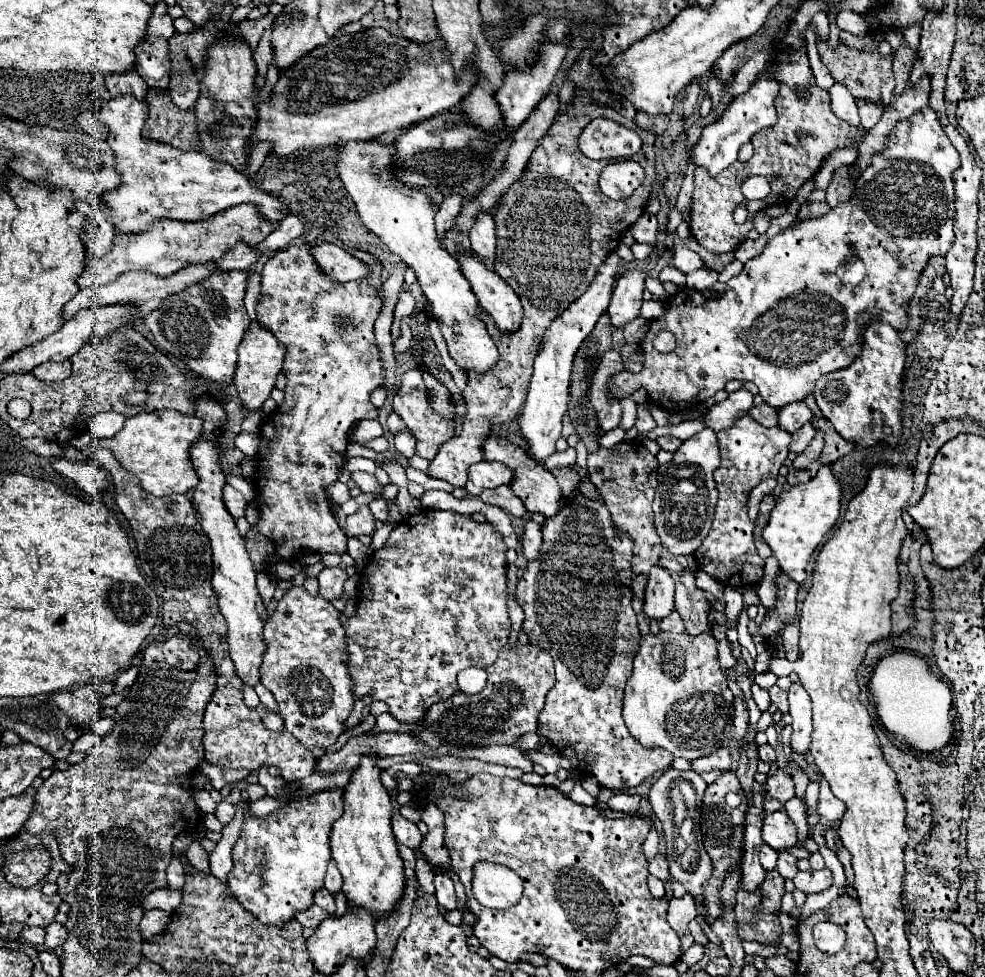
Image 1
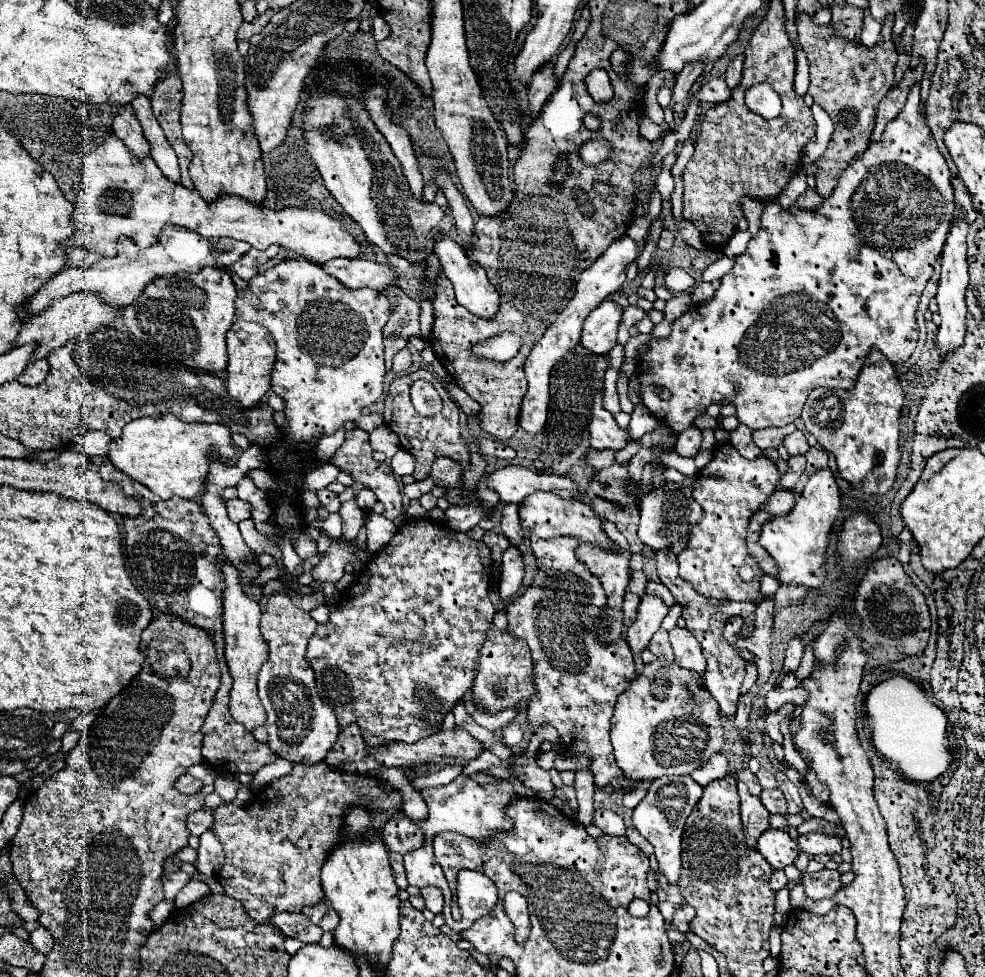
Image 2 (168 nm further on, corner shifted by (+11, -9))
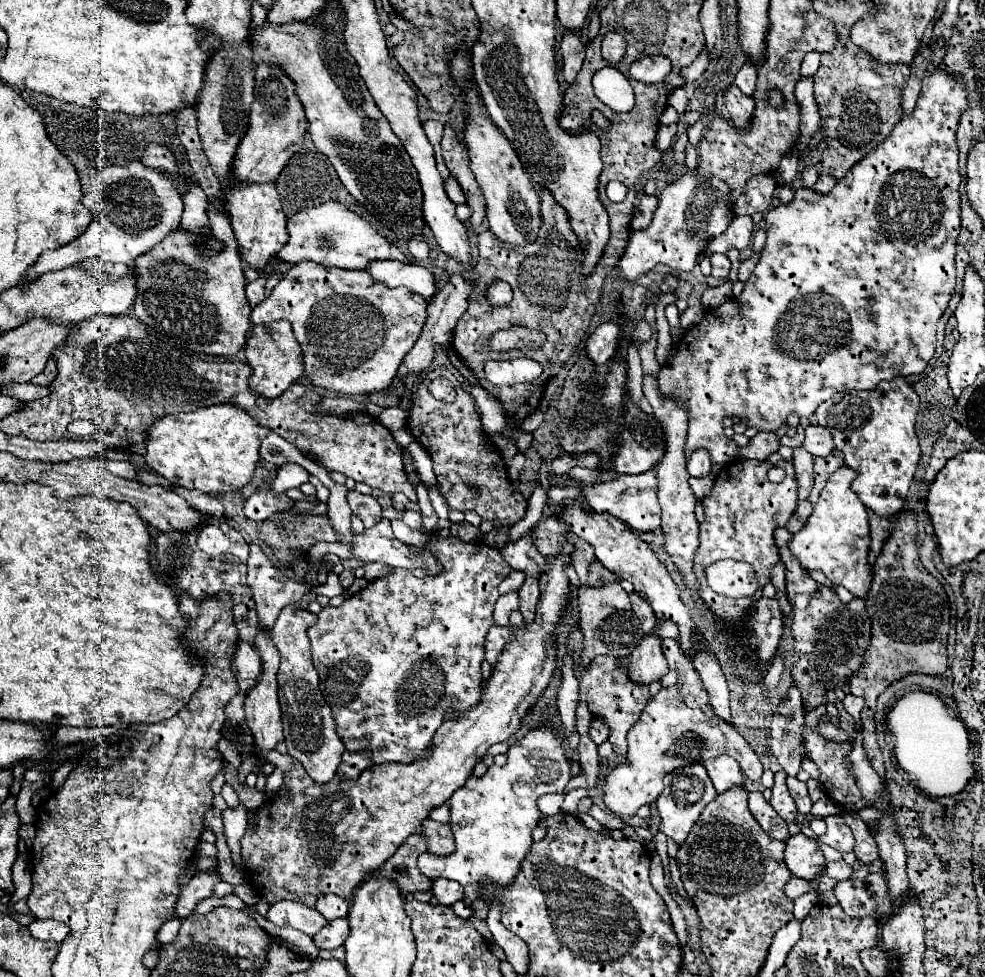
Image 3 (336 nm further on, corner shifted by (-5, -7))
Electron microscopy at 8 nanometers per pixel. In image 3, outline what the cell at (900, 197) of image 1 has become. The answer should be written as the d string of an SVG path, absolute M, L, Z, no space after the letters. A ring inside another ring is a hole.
M928 63L924 79L922 79L922 91L918 97L918 103L912 111L912 115L902 117L900 123L892 129L892 135L888 135L868 157L864 157L860 163L856 163L844 179L836 183L836 187L828 193L816 193L812 189L798 189L792 205L780 205L766 213L766 245L760 257L760 263L756 265L754 273L746 281L746 287L740 297L734 297L734 301L726 301L724 305L716 309L708 309L704 319L690 327L686 335L680 341L676 357L670 361L670 365L662 367L658 373L658 385L660 393L664 397L676 399L684 405L688 405L688 437L684 445L684 457L688 457L698 451L706 449L710 453L712 463L724 465L732 461L732 453L736 453L738 445L724 435L724 417L740 417L746 425L758 429L758 431L776 431L786 425L788 413L798 413L804 417L810 417L820 403L828 401L834 393L840 391L852 391L852 389L876 389L880 381L892 381L896 377L910 377L924 371L928 361L934 355L936 349L936 323L942 317L942 313L948 307L948 301L954 295L956 289L956 269L954 269L954 253L956 253L956 239L960 233L960 173L958 173L958 145L956 145L956 127L960 121L960 115L968 107L968 91L962 81L956 81L944 67Z

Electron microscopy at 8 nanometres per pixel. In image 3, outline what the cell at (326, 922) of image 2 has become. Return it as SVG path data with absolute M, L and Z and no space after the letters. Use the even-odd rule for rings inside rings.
M336 919L336 921L330 921L312 939L314 939L314 943L316 943L318 949L336 949L336 947L342 947L344 945L348 933L350 933L348 921L346 919Z

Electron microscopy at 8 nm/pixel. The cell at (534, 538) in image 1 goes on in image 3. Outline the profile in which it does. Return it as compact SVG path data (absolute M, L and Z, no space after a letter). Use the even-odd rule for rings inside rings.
M518 593L500 595L500 599L496 601L496 609L494 609L494 625L508 625L510 613L516 611L518 607L520 607Z

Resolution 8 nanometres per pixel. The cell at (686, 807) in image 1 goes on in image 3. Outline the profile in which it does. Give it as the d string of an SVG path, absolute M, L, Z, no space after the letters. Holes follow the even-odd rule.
M692 763L680 769L674 769L672 773L668 773L664 777L664 791L660 793L660 797L656 799L656 807L658 813L662 817L660 823L660 831L666 833L668 837L672 837L676 841L676 845L682 845L682 841L686 839L686 835L690 833L692 825L698 821L702 809L716 799L716 789L712 789L712 781L704 769L702 763Z

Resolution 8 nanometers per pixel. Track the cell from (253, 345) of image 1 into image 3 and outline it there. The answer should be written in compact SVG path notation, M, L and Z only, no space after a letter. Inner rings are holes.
M284 319L268 323L268 325L256 325L246 341L244 353L246 353L248 365L254 369L250 377L250 385L256 393L264 393L264 397L278 397L292 383L296 383L298 377L304 373L300 343L296 341L292 333L292 325Z

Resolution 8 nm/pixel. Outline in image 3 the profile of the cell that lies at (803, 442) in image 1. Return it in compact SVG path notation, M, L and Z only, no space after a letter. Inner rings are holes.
M808 425L804 429L804 433L806 433L806 439L804 439L802 447L808 453L812 453L814 457L828 457L836 449L836 445L834 445L832 435L830 435L828 429L824 429L820 425Z

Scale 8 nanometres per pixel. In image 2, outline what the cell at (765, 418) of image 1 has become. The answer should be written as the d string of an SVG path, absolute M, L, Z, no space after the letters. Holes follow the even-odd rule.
M742 423L734 429L734 431L730 431L730 441L732 441L732 445L738 449L738 453L742 455L742 457L746 457L746 459L754 459L754 457L758 457L762 451L752 443L752 429L748 429L748 427L744 427Z

